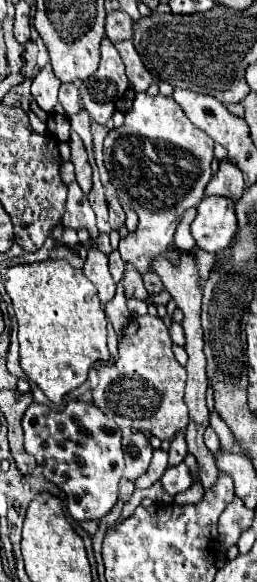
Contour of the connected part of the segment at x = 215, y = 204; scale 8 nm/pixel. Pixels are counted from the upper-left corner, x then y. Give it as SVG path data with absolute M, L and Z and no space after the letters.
M205 197L197 207L197 217L191 223L191 233L197 241L197 249L207 253L227 249L237 233L235 203L223 197Z

